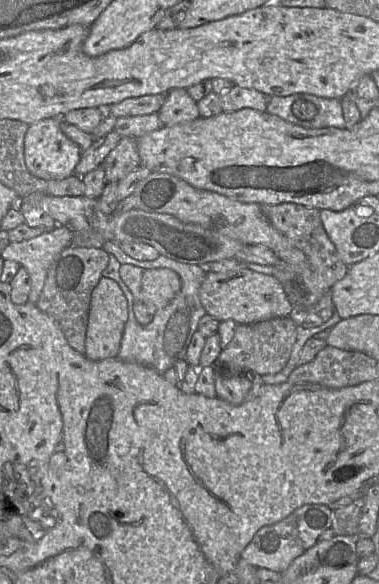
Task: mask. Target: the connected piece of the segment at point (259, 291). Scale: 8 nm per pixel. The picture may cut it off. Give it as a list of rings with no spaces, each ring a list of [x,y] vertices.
[[[243,263],[241,267],[231,271],[206,272],[199,289],[199,297],[206,314],[220,322],[232,319],[238,324],[250,324],[272,318],[288,317],[293,309],[282,284],[275,276],[258,273],[246,267]]]

